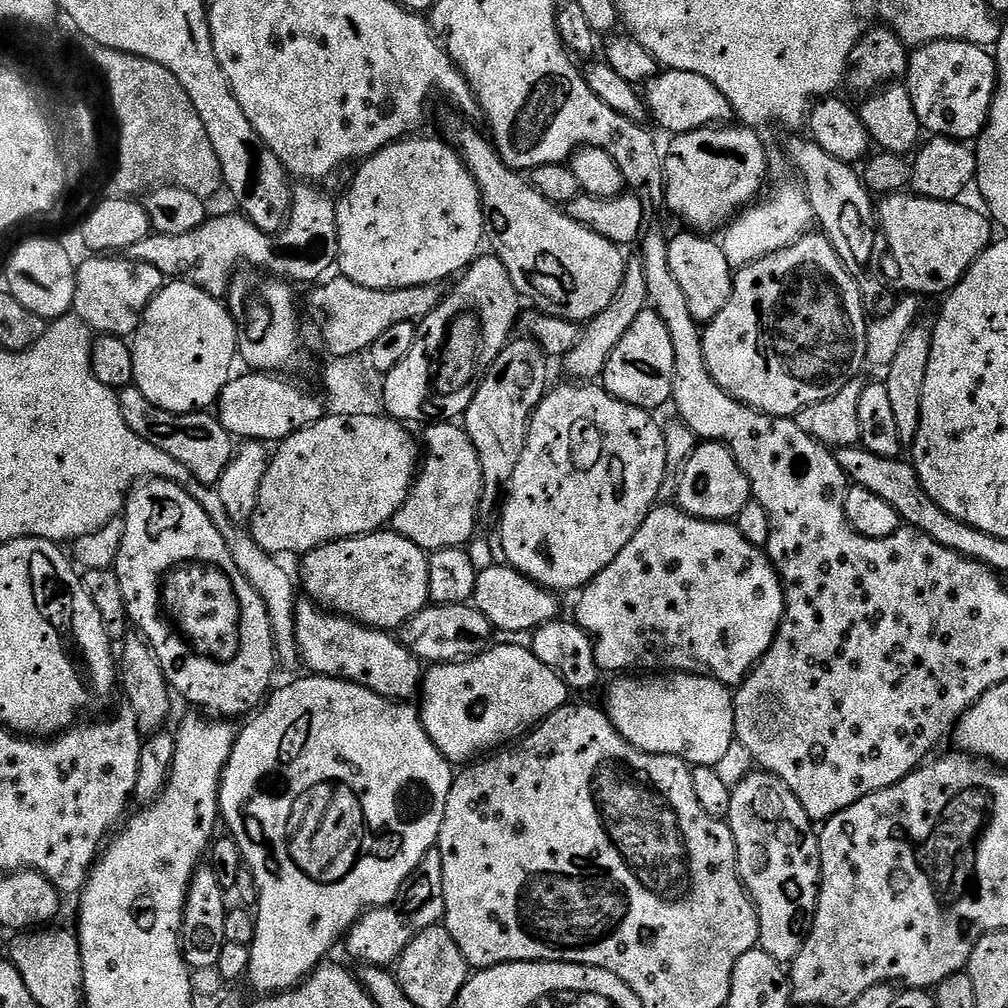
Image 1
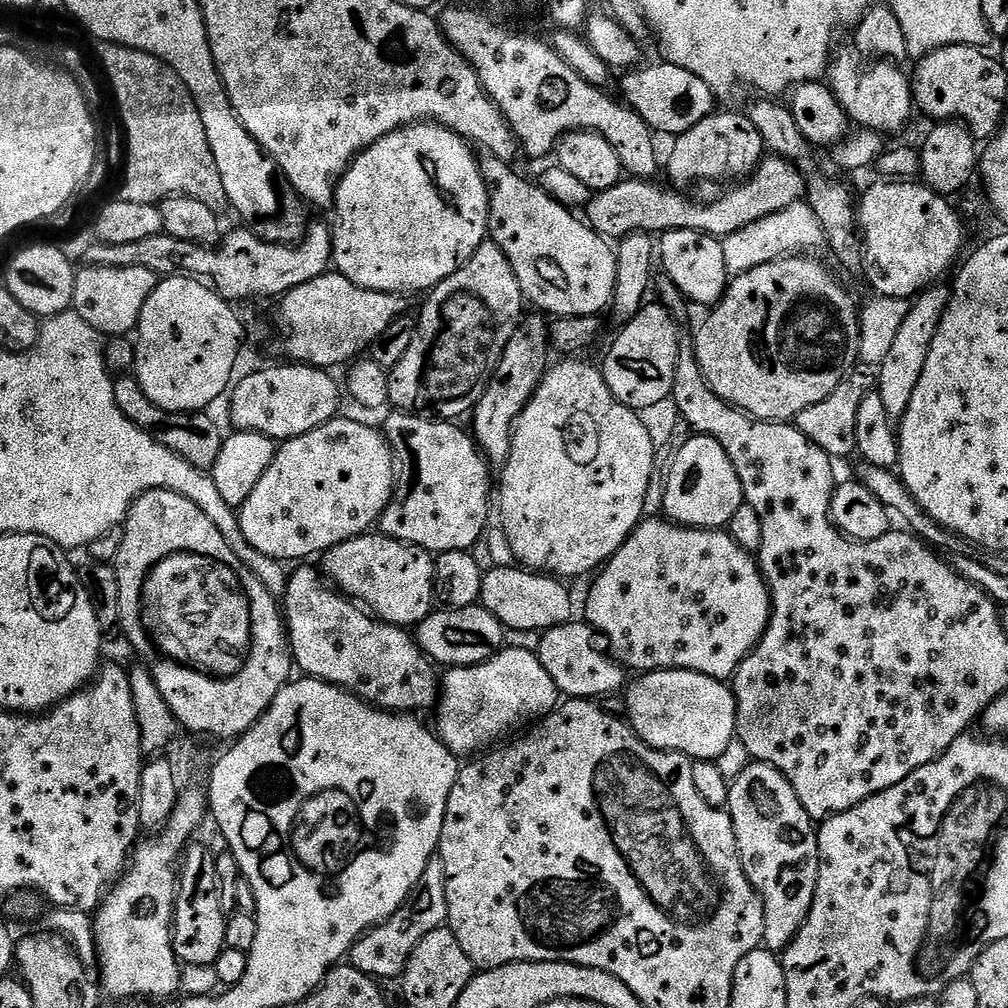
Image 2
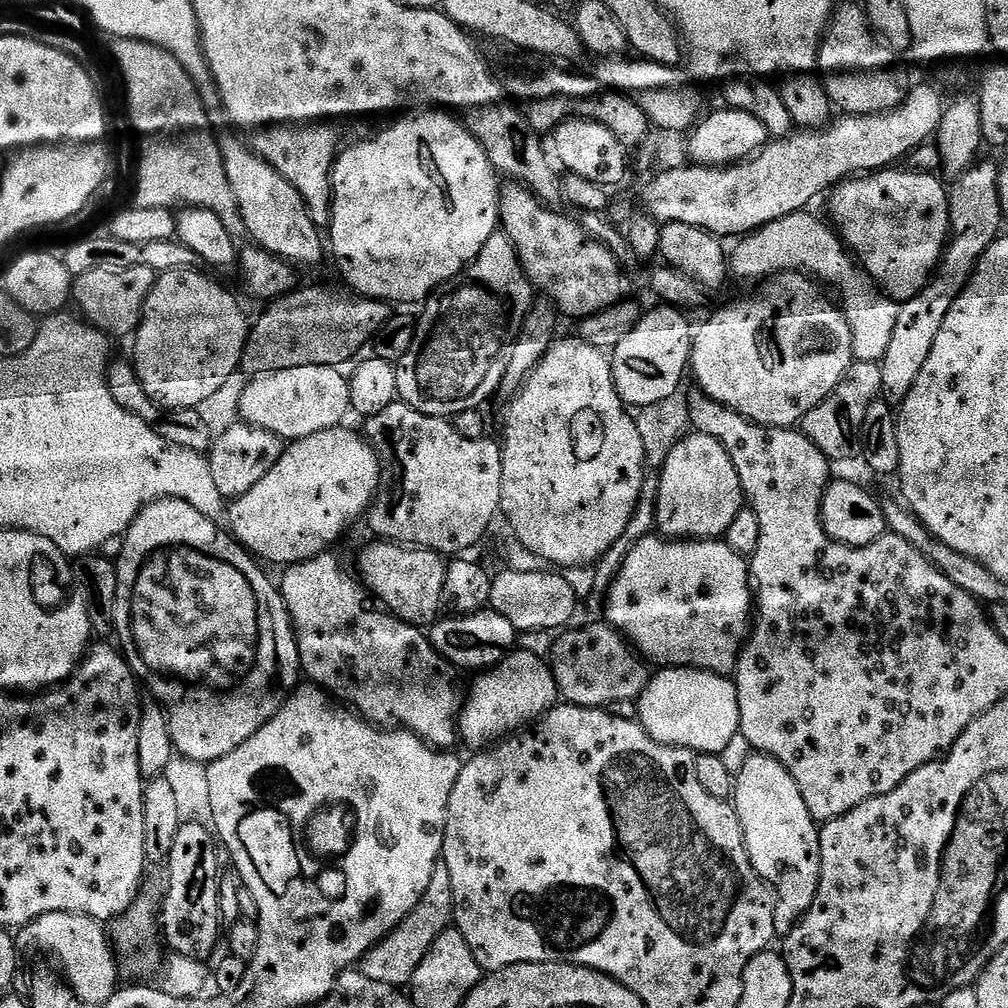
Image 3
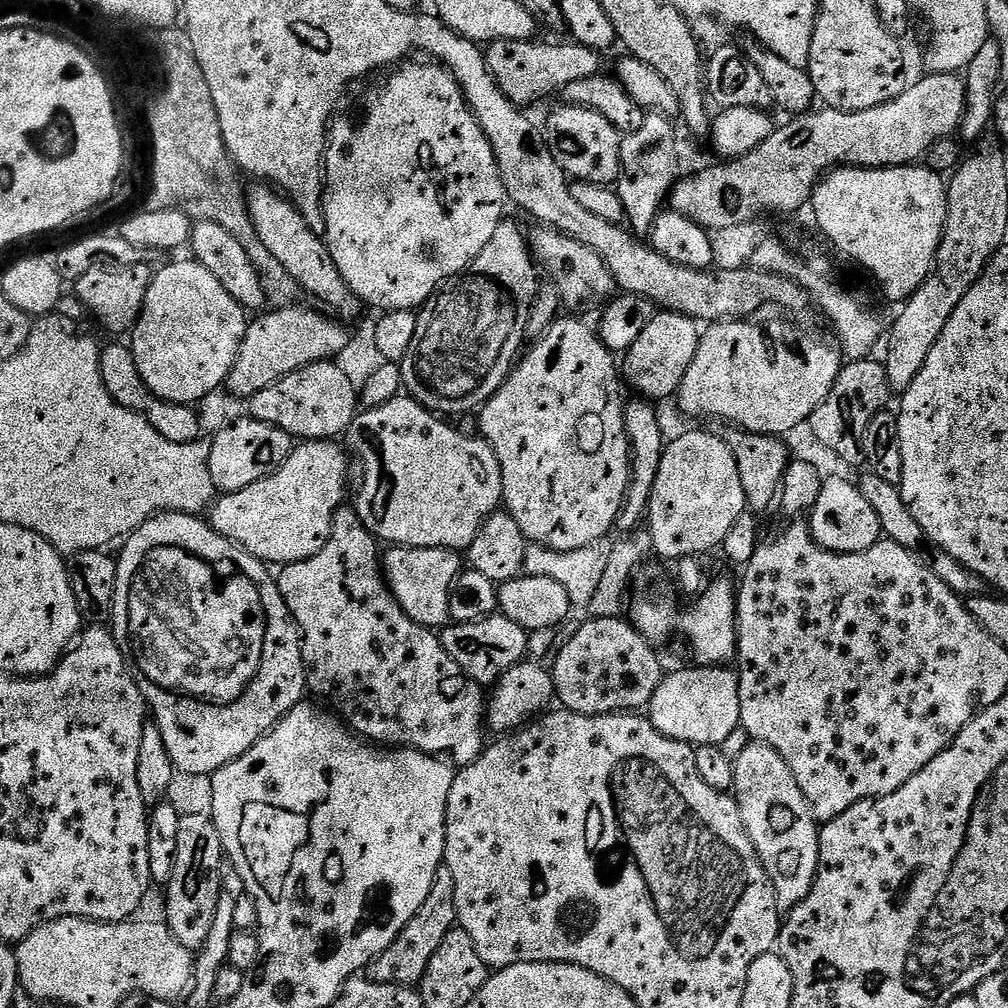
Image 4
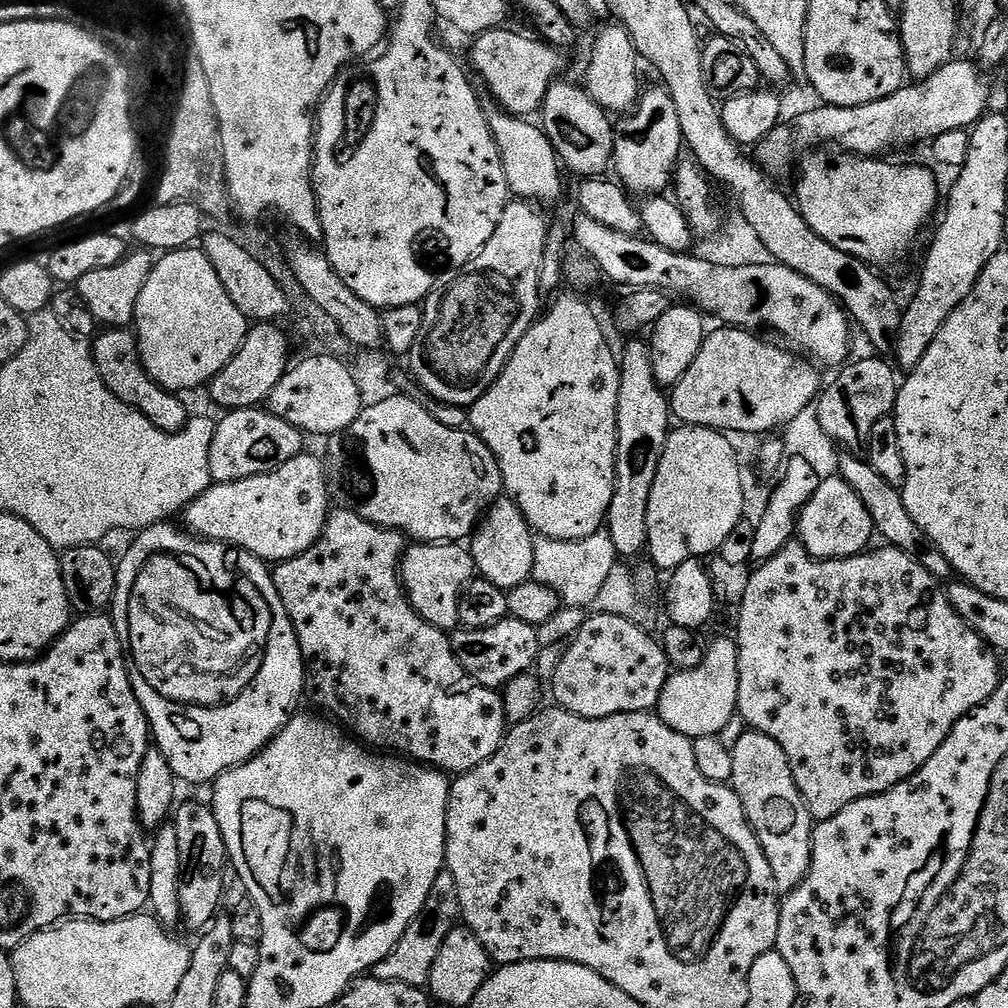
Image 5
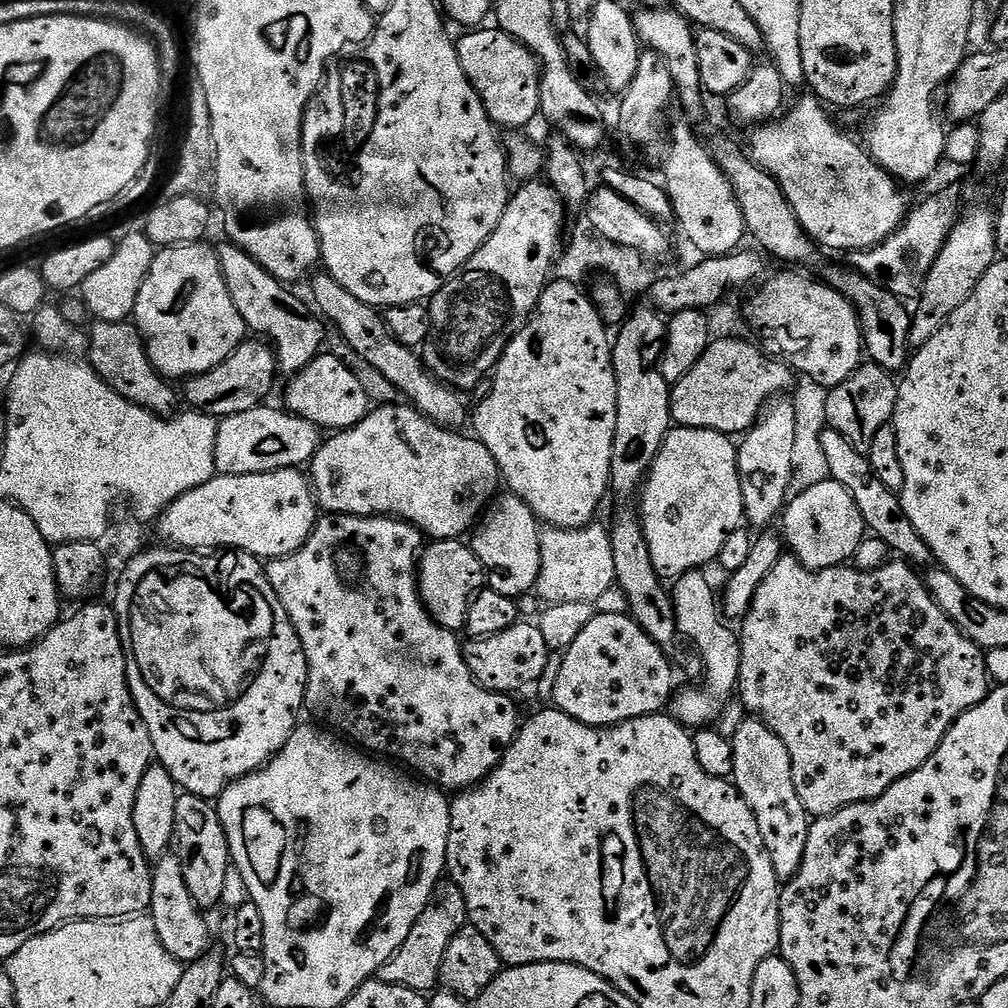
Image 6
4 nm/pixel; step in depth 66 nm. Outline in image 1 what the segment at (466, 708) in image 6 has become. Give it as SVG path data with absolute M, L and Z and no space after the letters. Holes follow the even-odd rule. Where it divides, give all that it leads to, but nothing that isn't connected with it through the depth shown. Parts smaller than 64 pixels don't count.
M307 598L296 602L296 647L309 673L349 680L397 702L411 701L421 691L422 661L395 635L335 615Z

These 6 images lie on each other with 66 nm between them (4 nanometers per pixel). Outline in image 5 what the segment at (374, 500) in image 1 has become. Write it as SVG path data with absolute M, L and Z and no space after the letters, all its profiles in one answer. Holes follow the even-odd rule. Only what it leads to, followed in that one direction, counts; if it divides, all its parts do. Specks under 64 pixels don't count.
M301 454L290 458L290 462L261 476L251 476L225 484L213 483L211 488L205 490L193 504L184 509L182 519L185 520L183 523L187 531L206 540L218 540L221 544L243 548L265 562L289 560L310 550L310 546L318 542L324 523L328 520L330 497L325 461L321 457L319 460L316 456L308 455Z

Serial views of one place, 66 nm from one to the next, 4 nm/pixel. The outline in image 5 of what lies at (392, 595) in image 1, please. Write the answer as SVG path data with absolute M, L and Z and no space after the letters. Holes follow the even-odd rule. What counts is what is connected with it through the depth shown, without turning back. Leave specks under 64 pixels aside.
M413 543L405 547L404 559L400 561L398 571L404 581L408 600L422 619L430 622L430 626L447 633L461 627L460 597L464 587L477 575L472 553L463 543Z

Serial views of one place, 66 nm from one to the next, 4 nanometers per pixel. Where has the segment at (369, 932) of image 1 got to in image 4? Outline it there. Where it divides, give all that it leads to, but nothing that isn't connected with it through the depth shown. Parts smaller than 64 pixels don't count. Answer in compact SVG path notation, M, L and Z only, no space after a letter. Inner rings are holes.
M446 866L436 871L434 886L430 886L430 894L426 902L422 902L422 910L406 922L402 934L394 938L392 945L377 960L372 961L366 969L367 979L375 984L393 984L403 988L419 985L420 979L426 974L426 966L430 966L430 958L434 958L438 946L442 946L442 938L457 927L456 903L454 902L454 874Z

